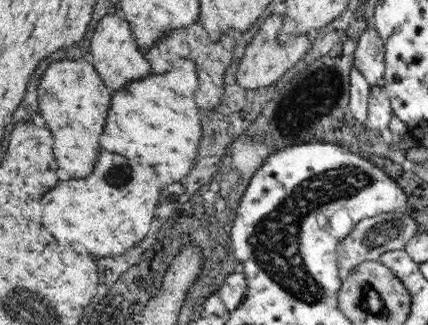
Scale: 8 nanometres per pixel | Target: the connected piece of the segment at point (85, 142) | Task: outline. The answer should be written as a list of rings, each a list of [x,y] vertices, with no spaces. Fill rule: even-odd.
[[[84,58],[62,59],[48,66],[38,86],[39,114],[54,137],[53,150],[58,166],[72,178],[86,178],[100,154],[100,134],[110,112],[110,90],[94,65]]]

